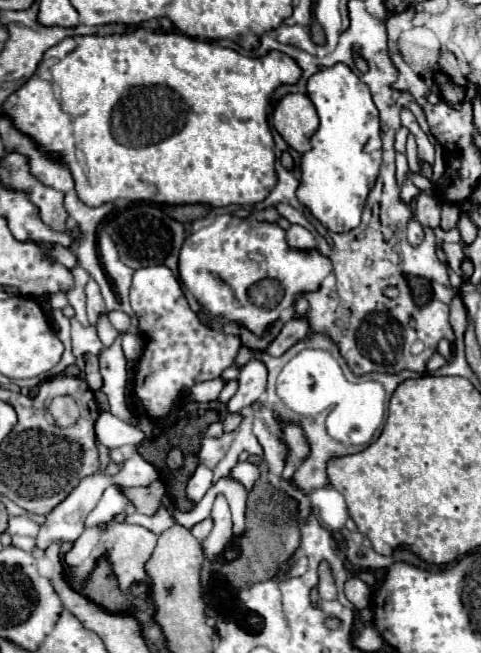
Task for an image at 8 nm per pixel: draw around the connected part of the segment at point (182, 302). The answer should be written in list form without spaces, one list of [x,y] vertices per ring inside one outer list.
[[[165,265],[135,271],[131,307],[145,339],[145,351],[137,363],[135,399],[149,419],[155,421],[157,417],[169,415],[171,407],[181,401],[185,389],[199,381],[217,379],[223,369],[235,363],[241,345],[239,339],[205,327],[189,309],[179,281]]]

